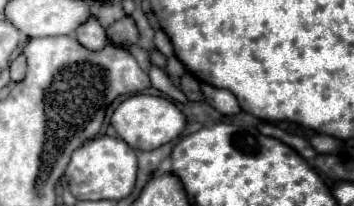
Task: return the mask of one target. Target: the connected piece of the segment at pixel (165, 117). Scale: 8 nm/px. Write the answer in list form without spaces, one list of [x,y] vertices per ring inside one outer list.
[[[134,95],[128,97],[126,101],[122,101],[110,119],[112,127],[116,129],[116,133],[132,147],[138,151],[152,151],[164,143],[174,141],[184,125],[186,125],[186,117],[178,111],[178,107],[174,103],[170,103],[168,99],[162,97],[152,97],[152,95]]]

